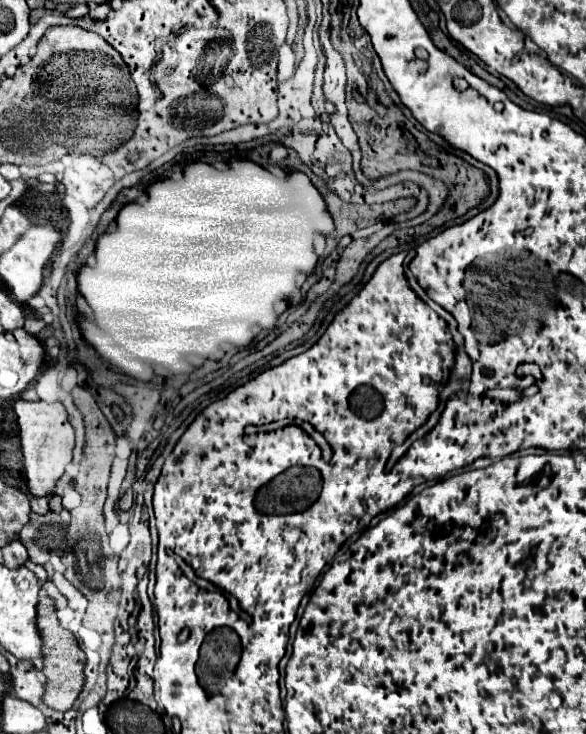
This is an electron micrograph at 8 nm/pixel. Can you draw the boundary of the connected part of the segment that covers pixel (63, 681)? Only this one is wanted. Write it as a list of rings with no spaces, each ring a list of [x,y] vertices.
[[[41,604],[41,616],[39,616],[39,628],[41,628],[41,636],[43,636],[43,672],[47,676],[47,688],[45,688],[45,704],[51,706],[53,710],[59,710],[59,712],[67,712],[73,702],[77,700],[77,696],[81,694],[83,686],[85,686],[85,674],[83,674],[83,668],[85,668],[85,654],[83,650],[79,648],[75,636],[61,628],[59,620],[55,618],[53,610],[43,610],[43,608],[53,608],[53,606],[47,606],[47,604]]]

